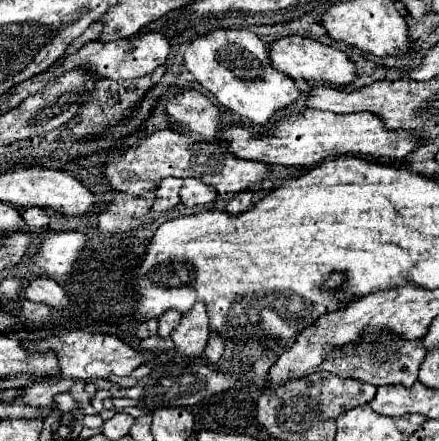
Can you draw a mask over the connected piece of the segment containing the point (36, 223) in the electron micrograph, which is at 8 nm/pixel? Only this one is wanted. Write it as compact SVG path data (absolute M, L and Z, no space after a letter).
M30 207L30 209L26 209L26 211L22 213L22 217L24 217L24 221L26 221L26 225L28 225L30 229L44 229L44 227L50 225L50 215L48 215L48 211L42 211L40 207Z

